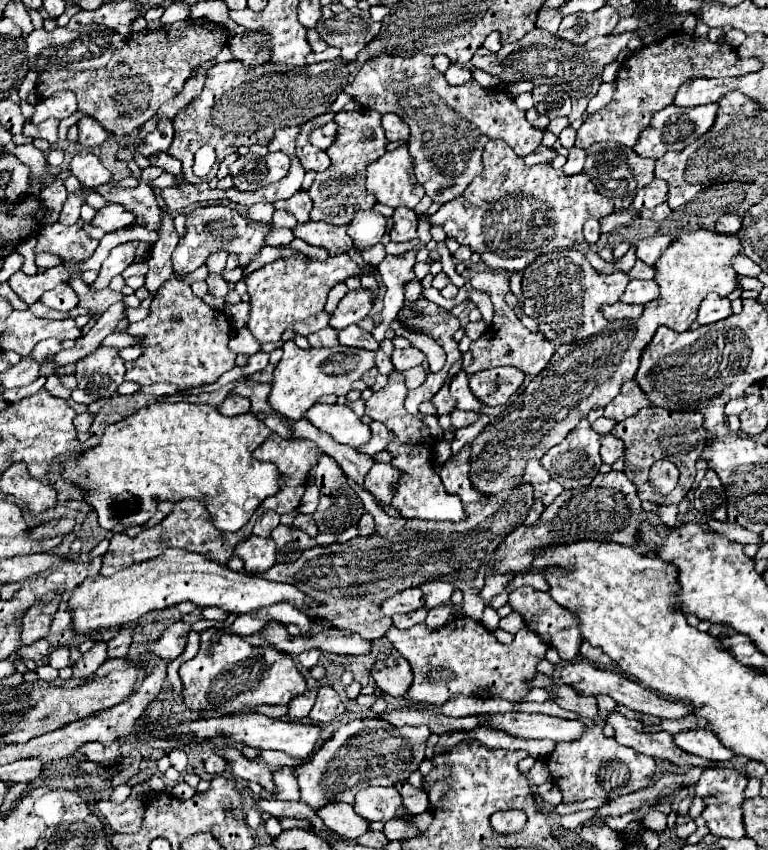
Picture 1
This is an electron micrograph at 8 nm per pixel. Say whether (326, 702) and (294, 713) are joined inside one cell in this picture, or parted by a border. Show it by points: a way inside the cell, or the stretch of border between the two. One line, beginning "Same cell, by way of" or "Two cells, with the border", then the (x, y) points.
Two cells, with the border (309, 716), (310, 712), (312, 711), (312, 708), (315, 706), (315, 701), (318, 697), (318, 692), (320, 688)

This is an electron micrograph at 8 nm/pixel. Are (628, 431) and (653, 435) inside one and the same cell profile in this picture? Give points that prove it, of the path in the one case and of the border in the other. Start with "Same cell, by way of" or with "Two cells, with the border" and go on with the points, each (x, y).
Same cell, by way of (630, 432)

